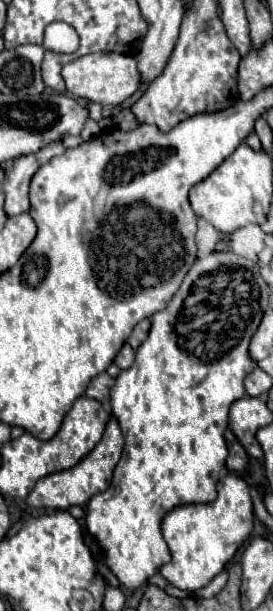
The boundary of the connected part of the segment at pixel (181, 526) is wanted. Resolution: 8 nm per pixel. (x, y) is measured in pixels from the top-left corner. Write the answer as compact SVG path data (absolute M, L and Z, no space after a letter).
M225 475L217 483L217 499L211 509L185 509L173 507L161 521L163 537L171 551L171 561L159 567L159 575L177 589L197 591L205 587L235 555L253 529L253 503L247 483L239 475Z

